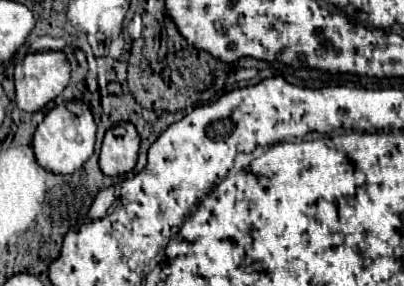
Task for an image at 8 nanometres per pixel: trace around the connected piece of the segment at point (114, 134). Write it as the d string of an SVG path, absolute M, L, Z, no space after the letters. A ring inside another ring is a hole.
M123 121L105 133L99 155L99 167L105 175L129 173L137 163L137 151L139 133L133 123Z

